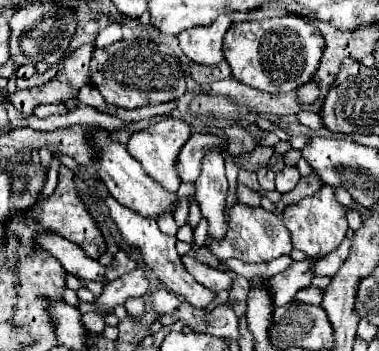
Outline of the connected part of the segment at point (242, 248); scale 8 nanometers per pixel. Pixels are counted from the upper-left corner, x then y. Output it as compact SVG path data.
M237 202L229 208L229 222L231 222L231 232L227 232L223 241L214 241L209 236L206 240L206 247L220 261L239 258L243 262L271 262L293 250L289 230L285 228L283 220L261 206L251 208L247 204Z

